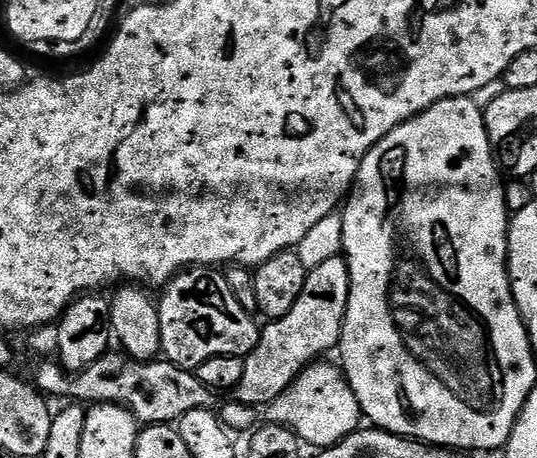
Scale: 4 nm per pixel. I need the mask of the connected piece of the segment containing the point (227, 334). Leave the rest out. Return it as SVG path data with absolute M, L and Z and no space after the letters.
M188 267L185 271L179 271L165 287L161 288L159 295L162 296L157 296L156 302L160 313L160 341L162 342L162 355L165 362L175 363L177 367L182 367L185 371L197 372L198 367L204 365L204 361L212 361L212 357L228 357L229 355L245 357L258 344L260 323L254 320L255 316L251 312L244 309L244 305L240 305L240 301L236 301L236 297L232 297L232 289L228 287L228 281L221 270L212 267Z

